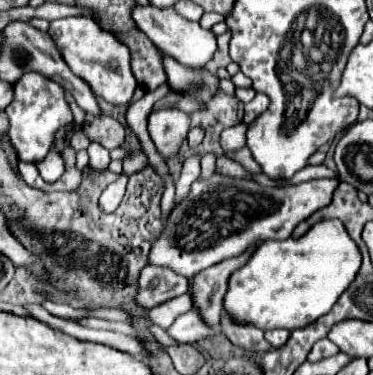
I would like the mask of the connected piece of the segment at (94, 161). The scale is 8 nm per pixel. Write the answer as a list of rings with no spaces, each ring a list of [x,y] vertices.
[[[91,143],[87,153],[89,153],[89,165],[91,165],[93,171],[97,171],[97,173],[107,171],[107,167],[111,163],[111,157],[109,157],[107,149],[103,149],[99,143]]]

